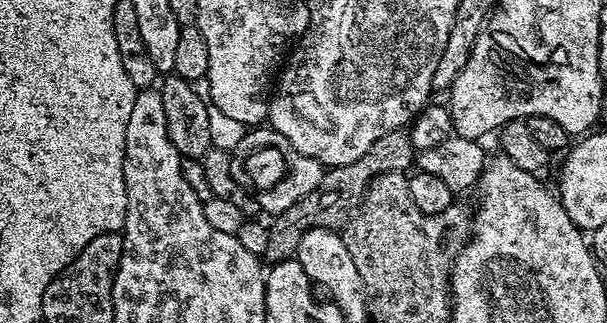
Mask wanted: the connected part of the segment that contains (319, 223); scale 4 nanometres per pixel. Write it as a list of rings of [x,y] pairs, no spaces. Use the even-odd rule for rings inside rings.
[[[401,128],[388,131],[388,135],[376,139],[376,143],[372,143],[372,147],[368,147],[368,151],[360,155],[356,163],[335,165],[329,171],[323,172],[321,183],[311,193],[304,195],[304,199],[292,203],[288,211],[273,218],[265,260],[270,263],[291,260],[297,254],[300,239],[309,229],[341,230],[354,216],[354,210],[361,205],[362,197],[366,194],[372,179],[385,173],[401,173],[409,170],[415,161],[416,150],[410,142],[410,134],[405,128]]]

